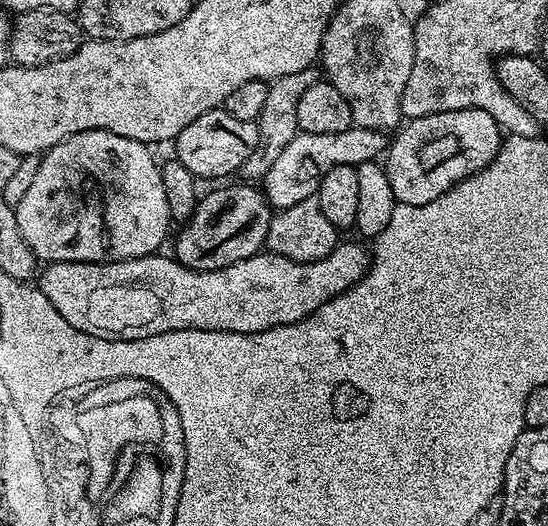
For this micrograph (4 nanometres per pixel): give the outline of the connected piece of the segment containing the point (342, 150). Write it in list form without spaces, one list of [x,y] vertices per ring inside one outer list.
[[[356,124],[333,135],[298,132],[262,179],[261,188],[267,197],[267,204],[272,210],[278,211],[293,207],[293,203],[301,203],[301,199],[314,197],[318,194],[321,179],[325,179],[333,167],[357,166],[382,158],[388,145],[389,137],[384,130],[366,129]]]

